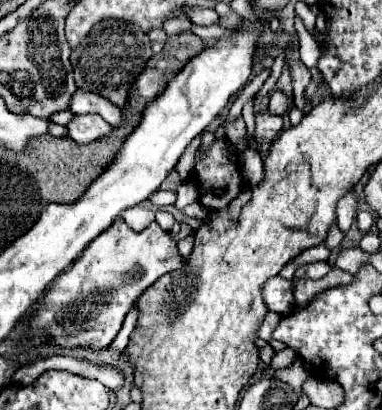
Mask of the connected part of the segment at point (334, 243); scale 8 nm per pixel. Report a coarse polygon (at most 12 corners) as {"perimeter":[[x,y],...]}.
{"perimeter":[[335,222],[326,239],[331,252],[340,250],[344,233]]}

